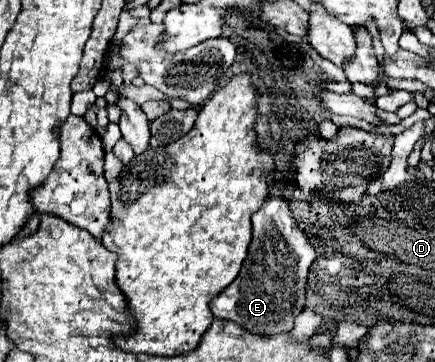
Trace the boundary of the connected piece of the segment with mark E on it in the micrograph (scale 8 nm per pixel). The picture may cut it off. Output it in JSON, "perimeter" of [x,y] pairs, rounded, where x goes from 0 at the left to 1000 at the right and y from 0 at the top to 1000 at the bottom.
{"perimeter":[[[621,525],[611,558],[579,591],[579,669],[570,707],[529,796],[515,796],[487,834],[497,878],[529,884],[566,917],[593,928],[634,928],[667,917],[676,878],[703,845],[703,768],[726,713],[708,657],[680,624],[671,586],[639,525]]]}

